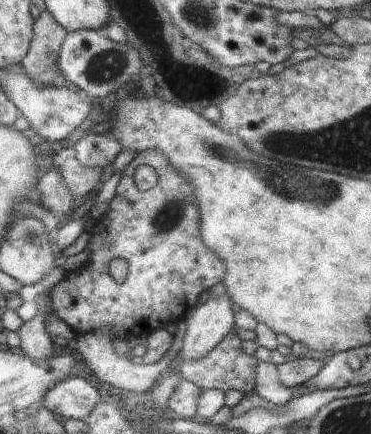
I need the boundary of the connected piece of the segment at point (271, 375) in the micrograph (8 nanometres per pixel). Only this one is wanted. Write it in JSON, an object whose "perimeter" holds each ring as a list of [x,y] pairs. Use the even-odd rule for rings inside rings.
{"perimeter":[[[258,362],[254,373],[256,386],[253,391],[259,394],[265,401],[269,402],[269,404],[280,406],[295,398],[293,389],[283,387],[279,383],[277,366],[272,362]]]}

